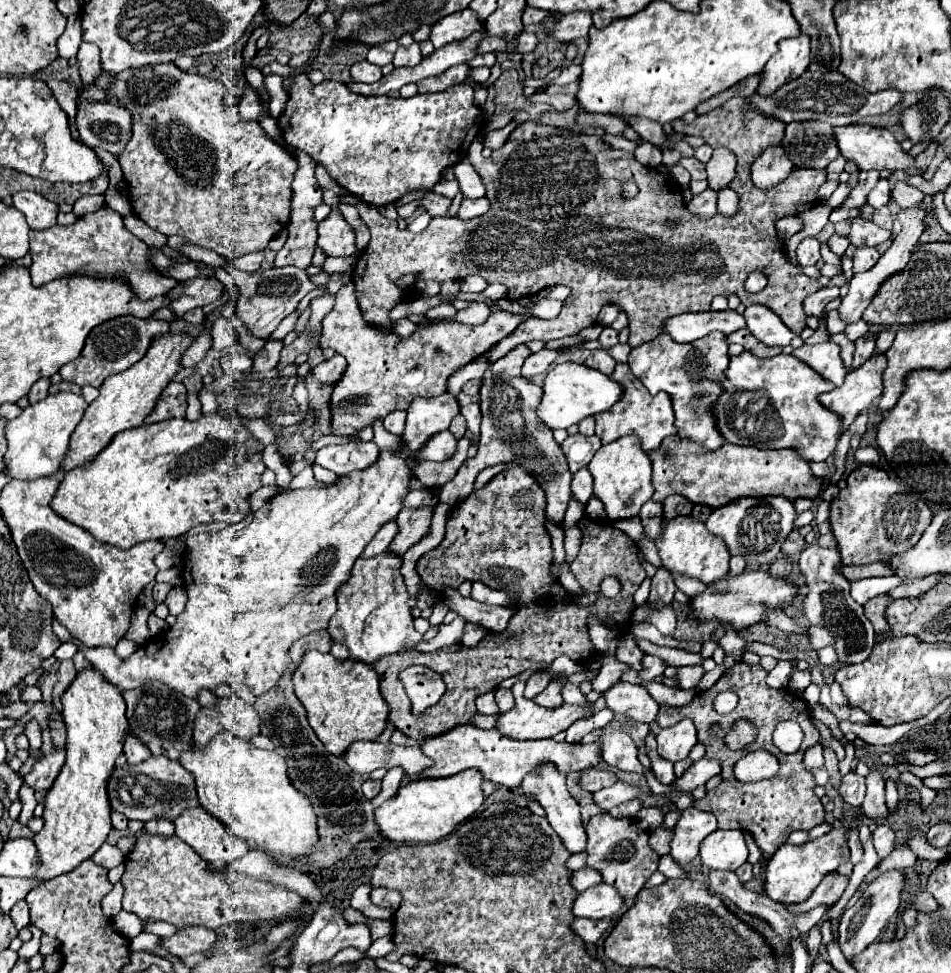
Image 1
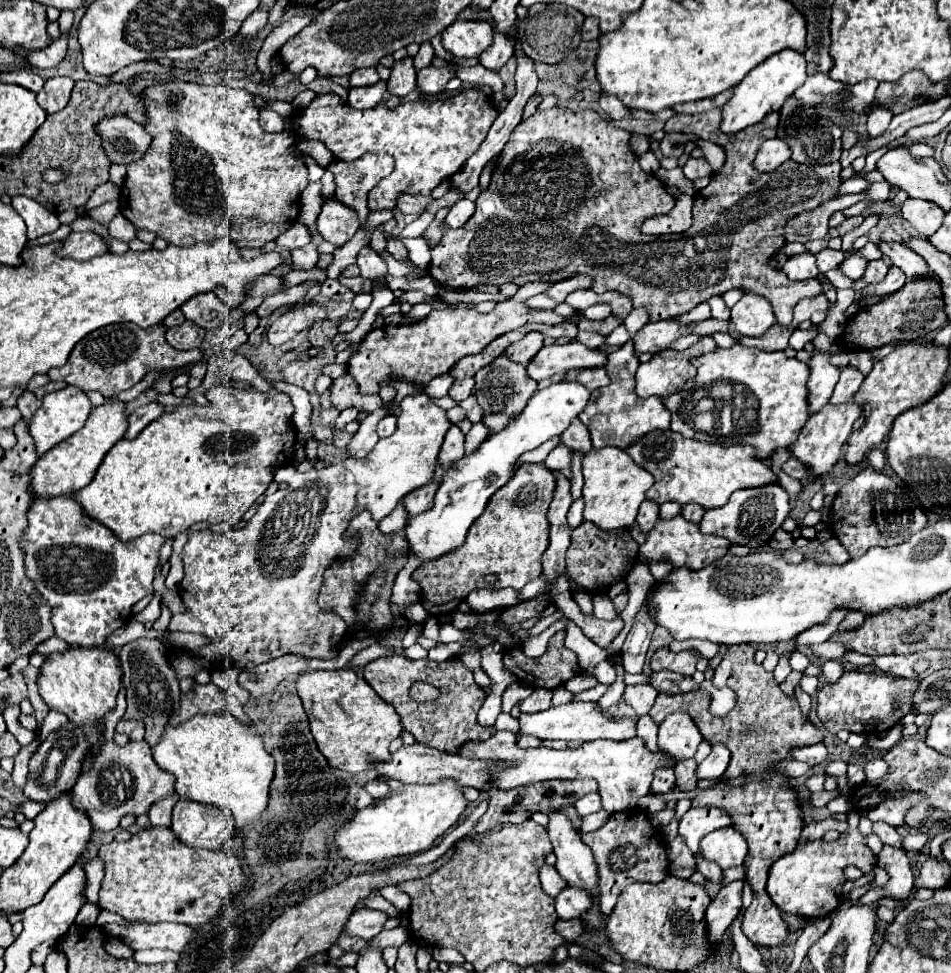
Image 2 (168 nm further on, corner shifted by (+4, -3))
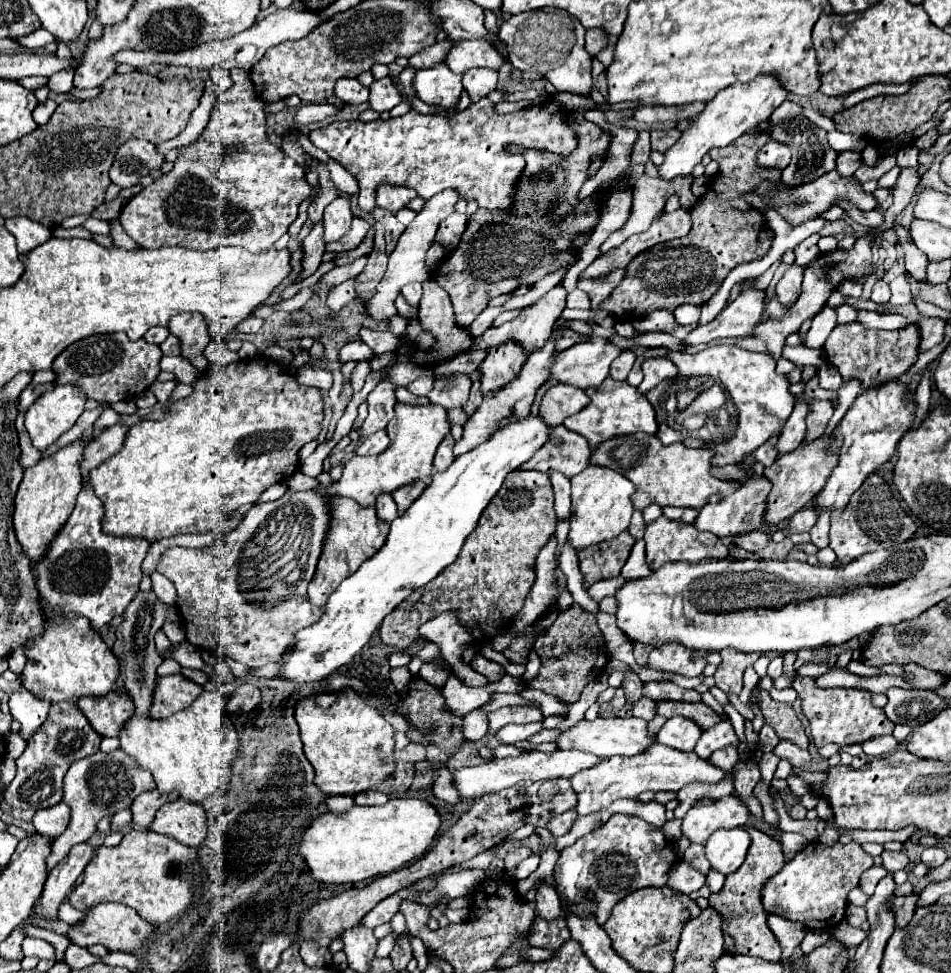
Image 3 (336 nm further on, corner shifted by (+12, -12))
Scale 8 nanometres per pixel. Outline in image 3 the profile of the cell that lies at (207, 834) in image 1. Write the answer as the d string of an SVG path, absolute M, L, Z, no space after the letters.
M176 799L158 809L152 823L152 831L168 835L182 845L200 849L202 839L206 839L206 811L202 805Z

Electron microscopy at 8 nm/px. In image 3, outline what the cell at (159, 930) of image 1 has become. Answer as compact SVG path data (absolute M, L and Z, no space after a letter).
M66 899L59 908L58 917L61 921L74 924L75 922L84 919L84 917L86 917L86 913L84 913L84 911L74 909L70 905L69 900Z

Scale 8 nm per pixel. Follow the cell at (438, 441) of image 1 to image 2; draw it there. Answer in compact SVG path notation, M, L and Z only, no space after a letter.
M452 426L444 438L442 450L438 454L438 462L446 466L446 464L462 458L462 454L464 454L464 434L458 426Z

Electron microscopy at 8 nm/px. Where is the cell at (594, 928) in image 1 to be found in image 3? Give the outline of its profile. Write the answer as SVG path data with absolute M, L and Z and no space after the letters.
M542 917L534 919L534 925L530 927L530 937L528 943L534 947L544 947L544 949L558 949L562 947L566 941L570 939L570 931L566 927L566 919L554 919L554 921L546 921Z

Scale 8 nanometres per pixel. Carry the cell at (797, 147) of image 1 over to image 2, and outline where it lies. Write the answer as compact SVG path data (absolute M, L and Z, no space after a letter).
M794 96L788 98L780 110L778 138L790 146L792 160L798 164L830 164L838 162L842 154L842 130L830 118L820 116L814 108L796 100Z

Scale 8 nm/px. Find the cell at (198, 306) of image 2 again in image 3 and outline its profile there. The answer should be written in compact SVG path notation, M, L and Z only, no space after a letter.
M180 313L170 319L168 329L172 335L176 335L182 343L182 357L186 357L196 369L204 371L208 367L208 361L204 359L202 351L210 343L210 333L206 327L206 319L202 315L194 313Z

